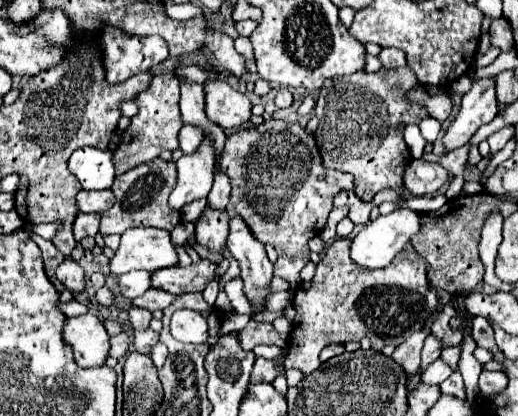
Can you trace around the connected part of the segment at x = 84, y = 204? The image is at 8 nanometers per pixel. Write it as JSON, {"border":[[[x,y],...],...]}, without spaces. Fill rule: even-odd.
{"border":[[[82,189],[76,195],[76,205],[80,213],[104,213],[116,203],[114,195],[110,189],[106,191],[86,191]]]}

